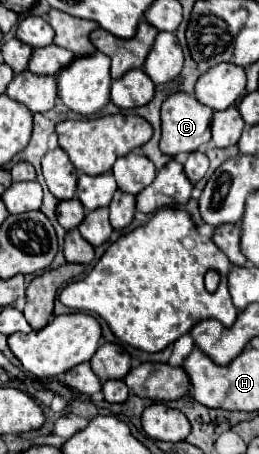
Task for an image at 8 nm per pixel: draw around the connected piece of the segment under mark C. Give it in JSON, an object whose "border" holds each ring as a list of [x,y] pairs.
{"border":[[[175,93],[171,97],[167,97],[161,105],[161,141],[159,141],[159,149],[165,155],[175,157],[177,153],[193,153],[197,151],[203,143],[207,143],[211,139],[211,123],[213,111],[205,105],[201,105],[195,95],[185,95],[185,93]]]}

